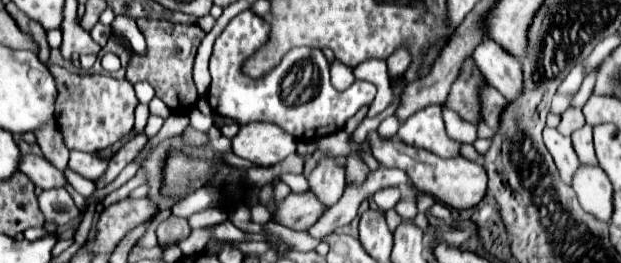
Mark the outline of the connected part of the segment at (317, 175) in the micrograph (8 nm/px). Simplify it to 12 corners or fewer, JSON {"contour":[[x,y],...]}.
{"contour":[[321,159],[309,175],[309,187],[337,203],[345,189],[345,165]]}

